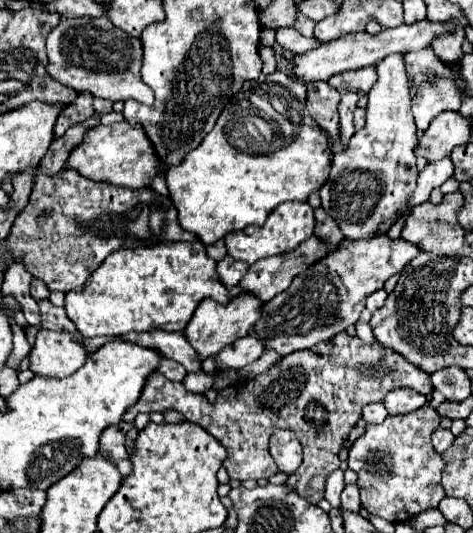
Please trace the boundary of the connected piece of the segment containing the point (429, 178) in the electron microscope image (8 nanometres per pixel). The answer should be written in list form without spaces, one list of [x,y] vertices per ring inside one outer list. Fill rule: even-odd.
[[[444,157],[444,159],[440,159],[440,161],[428,163],[428,165],[424,167],[424,171],[420,171],[418,187],[416,187],[416,191],[414,191],[414,195],[412,195],[412,203],[408,203],[408,207],[406,207],[404,211],[408,211],[408,209],[412,209],[412,207],[416,207],[416,205],[420,205],[420,203],[424,203],[424,201],[428,201],[430,191],[432,191],[434,187],[440,187],[440,185],[442,185],[446,179],[450,179],[452,175],[454,175],[454,163],[452,163],[450,157]]]

